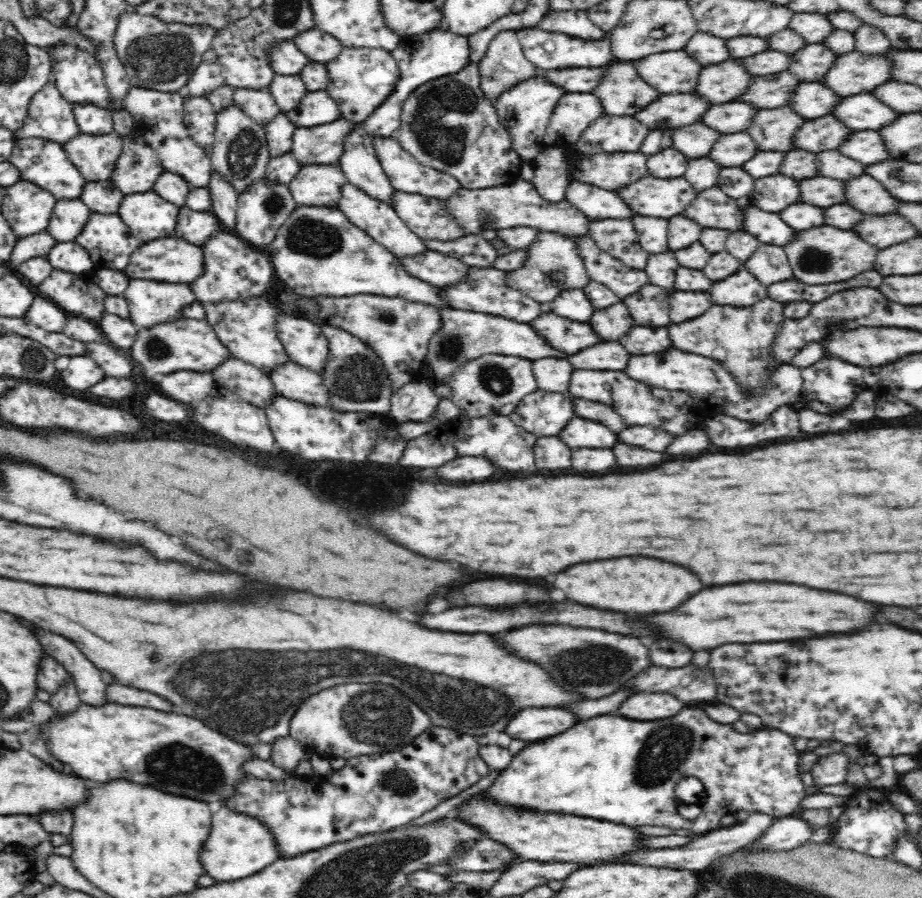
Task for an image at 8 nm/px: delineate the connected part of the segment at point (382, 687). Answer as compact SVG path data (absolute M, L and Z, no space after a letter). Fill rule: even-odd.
M352 682L330 687L309 696L290 722L289 735L303 744L306 750L322 758L344 758L371 754L386 754L408 746L414 738L432 725L431 719L420 709L412 698L401 689L390 684Z

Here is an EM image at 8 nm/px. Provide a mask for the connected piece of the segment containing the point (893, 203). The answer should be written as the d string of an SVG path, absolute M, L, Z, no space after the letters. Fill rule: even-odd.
M862 174L858 178L852 178L846 186L846 202L864 214L892 214L900 201L892 196L888 189L884 188L876 178Z

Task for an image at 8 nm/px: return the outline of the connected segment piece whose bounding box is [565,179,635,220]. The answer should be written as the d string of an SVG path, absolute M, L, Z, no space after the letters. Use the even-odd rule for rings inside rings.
M574 179L566 188L565 200L591 219L631 219L635 215L630 205L626 205L616 191L604 190Z

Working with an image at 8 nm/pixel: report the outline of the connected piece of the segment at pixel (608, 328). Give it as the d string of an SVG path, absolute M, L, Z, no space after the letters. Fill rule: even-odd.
M622 302L604 310L596 310L590 318L590 324L604 340L620 340L620 336L624 336L634 326L628 308Z

